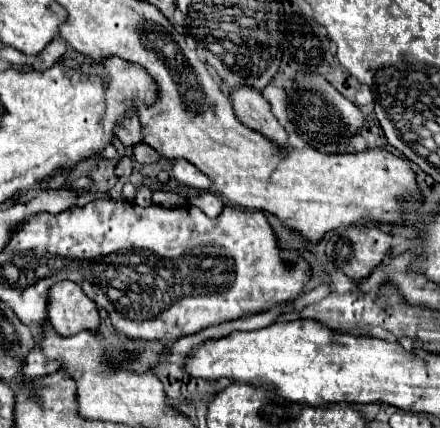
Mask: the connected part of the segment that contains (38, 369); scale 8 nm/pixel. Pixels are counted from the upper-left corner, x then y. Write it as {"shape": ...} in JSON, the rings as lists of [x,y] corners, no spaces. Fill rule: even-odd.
{"shape":[[[33,349],[27,357],[27,363],[23,367],[23,373],[29,375],[31,379],[39,379],[45,377],[49,373],[55,373],[61,369],[61,363],[57,363],[57,359],[49,359],[45,355],[39,353],[39,349]]]}

